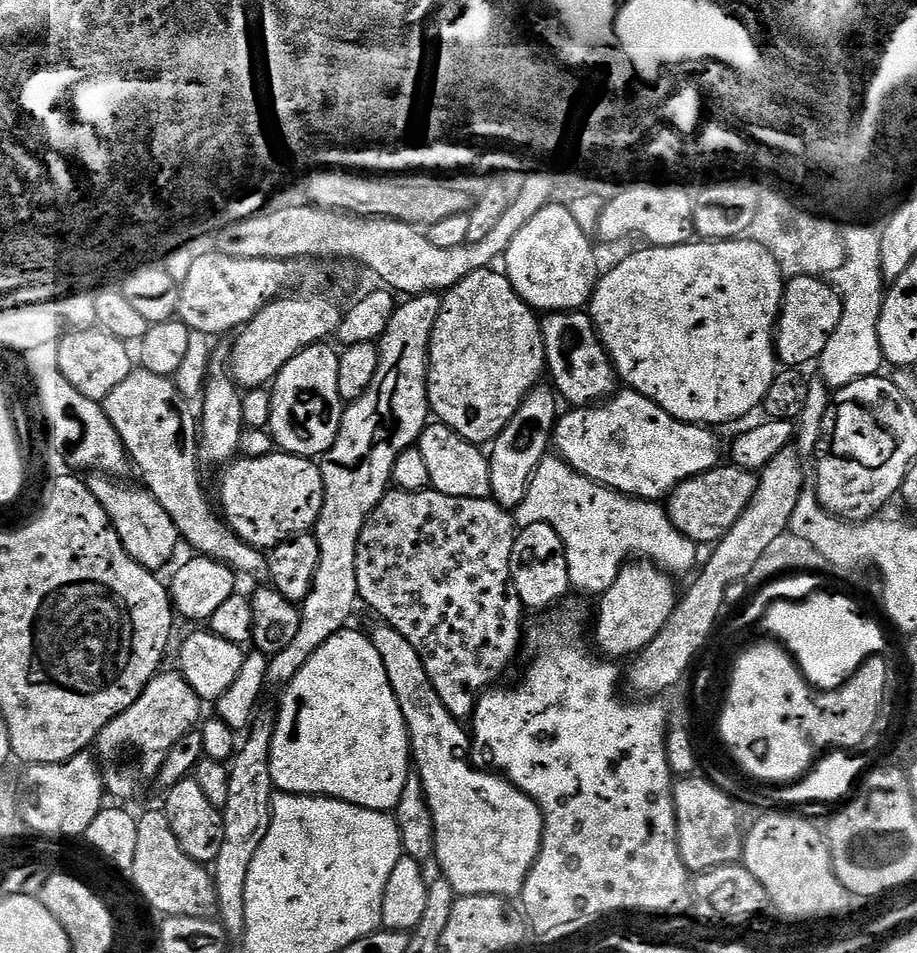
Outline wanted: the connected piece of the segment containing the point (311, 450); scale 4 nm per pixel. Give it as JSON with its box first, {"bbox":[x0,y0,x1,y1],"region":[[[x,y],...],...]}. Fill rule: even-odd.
{"bbox":[268,342,346,458],"region":[[[321,342],[304,348],[297,356],[290,358],[290,362],[286,362],[286,366],[282,366],[282,370],[270,385],[272,409],[270,410],[268,428],[272,433],[275,447],[279,451],[288,452],[292,456],[320,458],[330,450],[330,446],[334,446],[334,442],[338,438],[346,404],[338,394],[338,362],[340,357],[337,349],[332,349],[330,345],[331,343]]]}

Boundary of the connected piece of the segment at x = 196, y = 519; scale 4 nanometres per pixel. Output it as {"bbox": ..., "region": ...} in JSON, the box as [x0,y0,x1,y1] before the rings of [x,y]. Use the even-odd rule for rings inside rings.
{"bbox":[102,367,268,577],"region":[[[137,367],[126,382],[118,382],[118,386],[110,390],[102,407],[127,448],[131,463],[144,471],[143,487],[173,519],[183,543],[188,543],[193,553],[211,556],[227,564],[241,577],[263,577],[268,571],[267,559],[221,521],[220,525],[212,513],[212,504],[200,485],[198,420],[193,409],[191,412],[184,408],[180,412],[180,405],[184,403],[185,398],[173,377]]]}

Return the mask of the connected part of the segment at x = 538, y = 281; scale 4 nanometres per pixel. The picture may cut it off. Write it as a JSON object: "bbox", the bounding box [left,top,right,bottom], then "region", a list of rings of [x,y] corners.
{"bbox":[502,202,598,314],"region":[[[551,202],[545,205],[544,208],[538,210],[534,218],[526,222],[522,230],[519,230],[518,234],[514,235],[513,241],[510,242],[509,248],[504,252],[502,257],[502,268],[508,277],[508,281],[512,283],[512,289],[515,290],[528,303],[529,308],[535,310],[540,314],[549,314],[554,312],[575,312],[583,309],[585,305],[592,299],[592,292],[596,289],[596,281],[598,279],[598,271],[596,272],[596,252],[592,249],[592,244],[588,241],[588,236],[584,233],[584,228],[581,221],[574,215],[571,207],[557,204],[557,202]]]}

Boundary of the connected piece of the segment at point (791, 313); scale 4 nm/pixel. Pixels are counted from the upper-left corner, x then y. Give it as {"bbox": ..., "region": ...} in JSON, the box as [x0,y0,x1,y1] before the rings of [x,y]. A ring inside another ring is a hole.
{"bbox":[776,276,842,366],"region":[[[794,276],[784,285],[784,300],[780,303],[780,319],[776,322],[776,355],[784,366],[804,366],[819,361],[830,334],[842,322],[840,293],[827,279],[819,276]]]}

